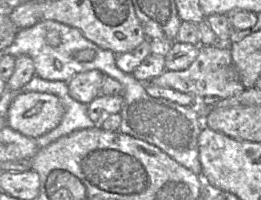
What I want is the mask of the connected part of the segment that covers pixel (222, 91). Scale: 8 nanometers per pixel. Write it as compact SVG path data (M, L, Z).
M199 46L198 55L188 68L177 71L165 70L148 82L159 87L190 94L198 100L206 96L217 96L220 99L229 98L245 89L232 61L230 48L219 49L214 46Z

